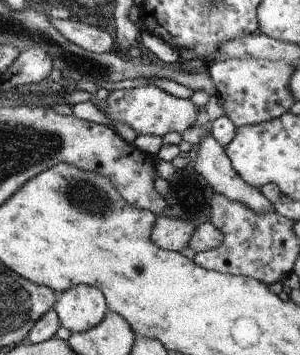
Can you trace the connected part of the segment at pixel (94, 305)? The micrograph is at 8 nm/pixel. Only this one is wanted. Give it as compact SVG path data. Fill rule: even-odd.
M78 284L63 291L53 309L61 326L71 332L88 331L96 327L108 311L104 294L88 284Z

